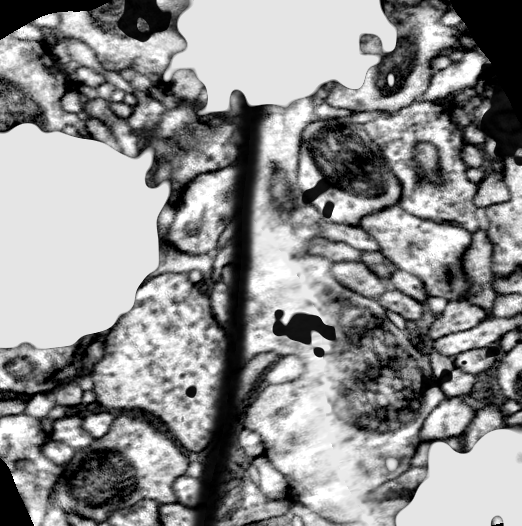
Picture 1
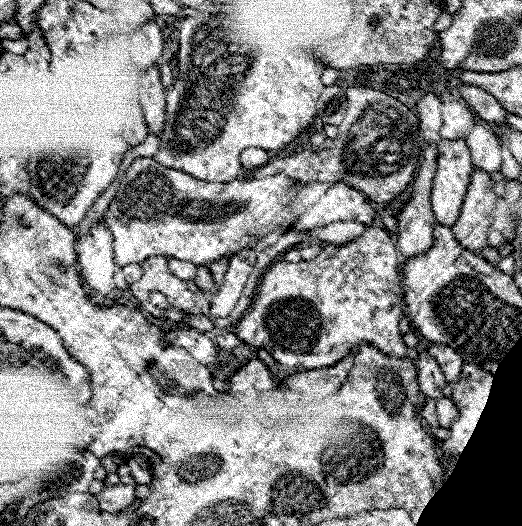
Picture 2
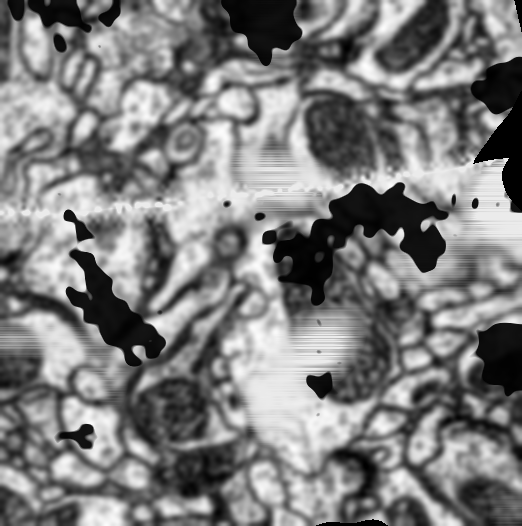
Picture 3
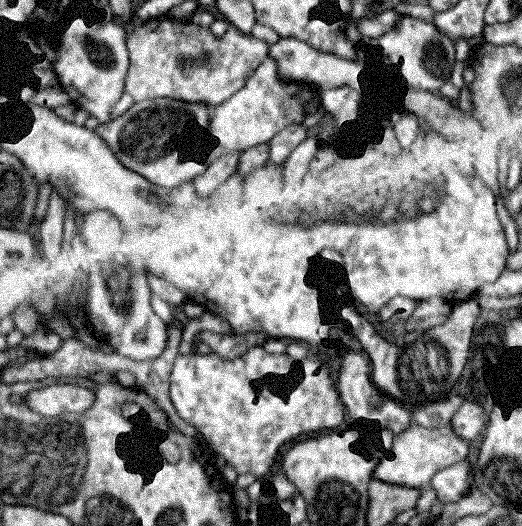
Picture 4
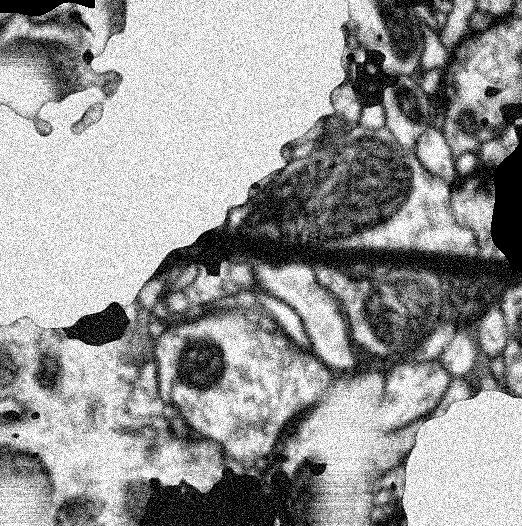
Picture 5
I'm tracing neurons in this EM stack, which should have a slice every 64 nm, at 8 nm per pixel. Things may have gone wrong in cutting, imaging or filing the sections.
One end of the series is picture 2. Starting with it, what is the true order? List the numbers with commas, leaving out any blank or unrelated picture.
2, 5, 3, 1, 4

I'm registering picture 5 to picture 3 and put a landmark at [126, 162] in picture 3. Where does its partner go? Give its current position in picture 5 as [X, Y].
[144, 306]

